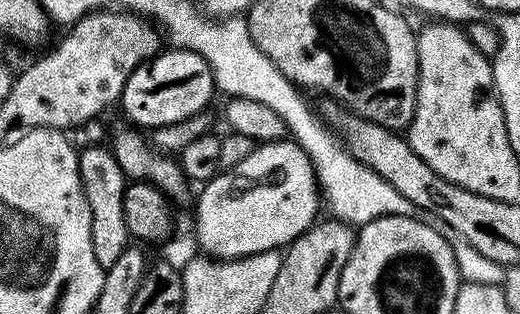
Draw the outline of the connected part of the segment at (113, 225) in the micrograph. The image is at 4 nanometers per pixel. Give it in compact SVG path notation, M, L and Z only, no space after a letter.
M95 146L79 149L78 170L82 190L86 194L86 202L90 206L90 243L94 245L94 258L98 258L98 266L107 269L114 266L128 247L130 237L126 230L125 211L122 210L122 198L130 183L122 166L118 166L118 158L111 147Z

